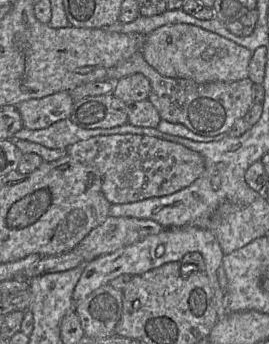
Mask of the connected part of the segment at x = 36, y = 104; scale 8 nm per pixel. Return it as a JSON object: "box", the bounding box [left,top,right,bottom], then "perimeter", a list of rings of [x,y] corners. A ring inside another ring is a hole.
{"box":[17,91,74,129],"perimeter":[[[60,91],[46,97],[23,101],[17,105],[23,126],[27,129],[44,129],[53,123],[69,118],[74,105],[69,91]]]}

